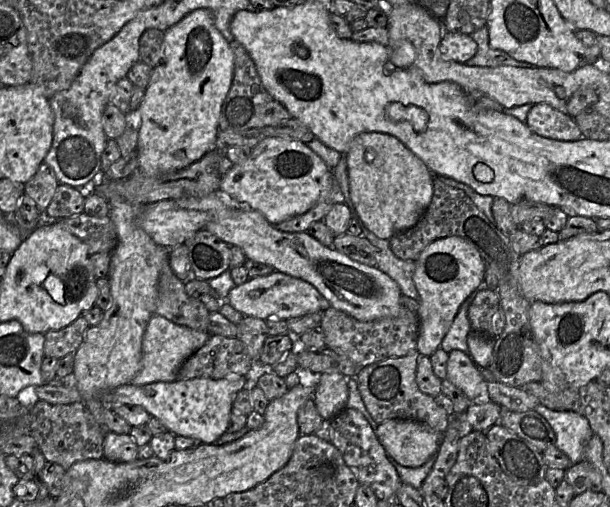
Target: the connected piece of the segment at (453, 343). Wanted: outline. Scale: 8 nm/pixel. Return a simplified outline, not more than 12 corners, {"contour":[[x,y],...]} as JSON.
{"contour":[[484,280],[462,303],[440,348],[458,349],[471,357],[467,343],[472,331],[468,308]]}

